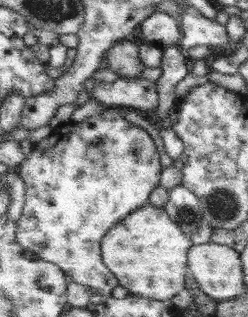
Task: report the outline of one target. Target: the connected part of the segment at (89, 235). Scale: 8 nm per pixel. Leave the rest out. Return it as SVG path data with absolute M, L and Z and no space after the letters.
M110 108L102 111L100 114L92 115L82 122L73 122L69 119L67 123L54 128L49 136L34 143L31 154L22 162L18 169L20 176L27 184L27 194L24 214L21 216L20 226L17 228L17 242L19 242L23 248L29 249L29 251L35 252L35 254L38 254L41 258L61 267L61 270L63 270L66 275L69 275L69 278L73 279L73 282L87 285L87 287L93 291L93 295L99 295L104 299L109 299L111 298L111 293L115 291L115 287L120 286L120 281L117 280L113 272L105 266L102 253L103 238L113 226L116 226L122 219L125 219L127 215L132 214L134 211L139 210L140 207L150 203L151 194L156 187L160 186L163 169L164 167L161 167L159 151L157 151L157 145L155 145L153 137L151 137L145 129L129 123L129 121L123 117L121 109Z

